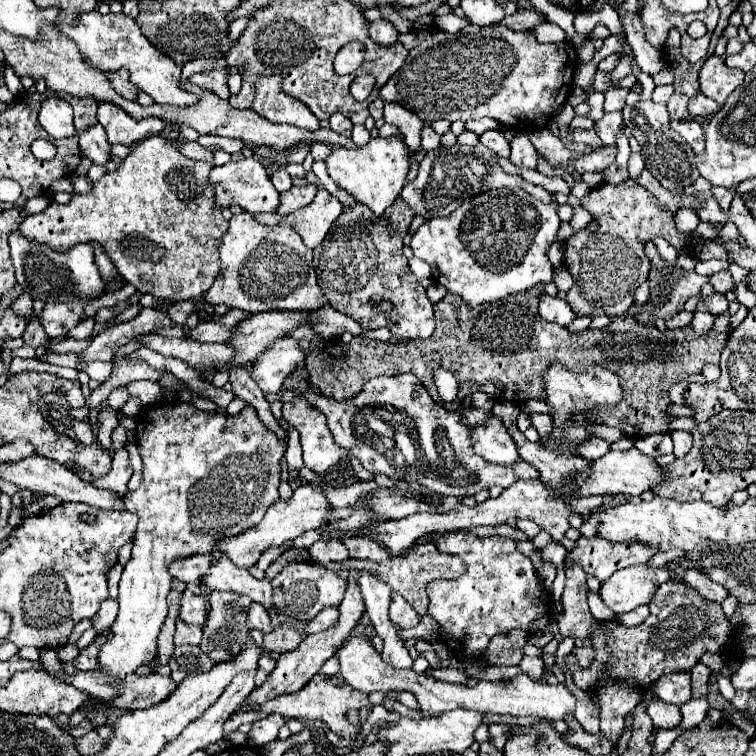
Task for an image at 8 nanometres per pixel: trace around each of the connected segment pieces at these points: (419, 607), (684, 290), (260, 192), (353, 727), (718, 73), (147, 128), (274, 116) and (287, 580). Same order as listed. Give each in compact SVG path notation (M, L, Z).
M414 544L408 552L404 552L404 556L392 556L388 562L376 564L376 562L366 562L366 560L346 560L342 562L342 566L348 566L350 570L370 570L372 574L376 574L380 580L384 580L394 592L402 594L406 598L406 602L420 614L426 614L428 608L428 596L426 596L426 584L430 580L436 578L460 578L466 572L466 564L452 554L444 554L440 552L434 544Z
M646 242L644 252L646 252L646 256L648 256L648 260L650 260L650 278L648 278L648 282L650 282L650 298L648 298L648 302L642 306L642 312L638 312L638 314L634 316L634 320L636 320L638 324L642 324L642 326L654 326L654 324L656 324L656 318L660 318L660 320L670 320L674 314L682 312L686 300L688 300L690 296L694 296L694 294L700 292L702 284L708 282L708 276L700 276L700 274L696 274L696 272L680 272L676 266L672 266L672 268L666 266L666 264L662 262L660 254L656 252L654 242Z
M242 158L242 160L230 160L224 166L214 166L208 174L208 180L214 186L214 204L218 208L228 208L232 204L242 206L246 212L276 212L278 208L278 192L270 182L270 176L266 168L256 158Z
M316 674L302 690L294 692L294 694L284 694L280 698L268 700L264 706L260 706L258 710L272 714L278 712L286 718L300 718L300 720L322 720L330 726L332 732L336 732L342 738L356 738L356 734L360 732L360 724L350 724L346 714L348 710L360 710L360 708L370 708L372 704L368 702L366 694L360 694L356 688L352 688L340 674L334 676L324 676L324 674Z
M710 56L700 70L700 92L718 102L718 106L726 104L730 92L734 92L744 82L744 72L730 70L720 56Z
M102 102L98 106L98 122L106 128L108 140L112 144L136 144L152 134L160 134L166 128L166 120L162 118L144 118L136 120L128 116L120 106Z
M260 76L256 82L256 98L252 110L270 122L286 122L298 128L316 130L320 122L306 104L280 92L280 76Z
M296 562L296 564L288 564L286 568L280 570L280 574L272 580L272 588L274 588L274 592L272 592L274 606L288 618L304 622L304 620L314 618L326 606L338 606L346 592L346 580L342 580L338 574L324 568L322 564Z

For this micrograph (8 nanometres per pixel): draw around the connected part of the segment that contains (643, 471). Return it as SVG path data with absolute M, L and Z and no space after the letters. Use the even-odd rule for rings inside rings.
M638 448L626 450L626 452L614 452L610 450L606 456L596 458L590 462L590 474L574 476L576 492L572 492L572 498L584 498L584 496L596 496L596 494L626 494L626 496L640 496L644 490L650 490L652 484L660 484L662 470L656 464L654 458L644 456Z

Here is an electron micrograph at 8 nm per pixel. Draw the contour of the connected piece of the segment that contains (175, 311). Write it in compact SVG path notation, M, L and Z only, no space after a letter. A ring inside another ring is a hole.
M188 300L188 302L176 302L174 306L170 306L166 312L168 316L176 322L176 324L186 324L186 318L192 310L200 310L204 304L200 304L200 300Z

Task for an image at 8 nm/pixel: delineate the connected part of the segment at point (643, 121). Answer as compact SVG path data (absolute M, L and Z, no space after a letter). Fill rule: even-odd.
M642 100L634 104L632 108L626 106L622 110L624 124L632 130L634 138L642 146L642 158L646 162L646 168L650 174L668 190L672 188L688 188L692 182L700 176L698 168L694 166L694 152L682 142L682 138L670 128L670 116L666 110L666 104L656 104L652 100Z

